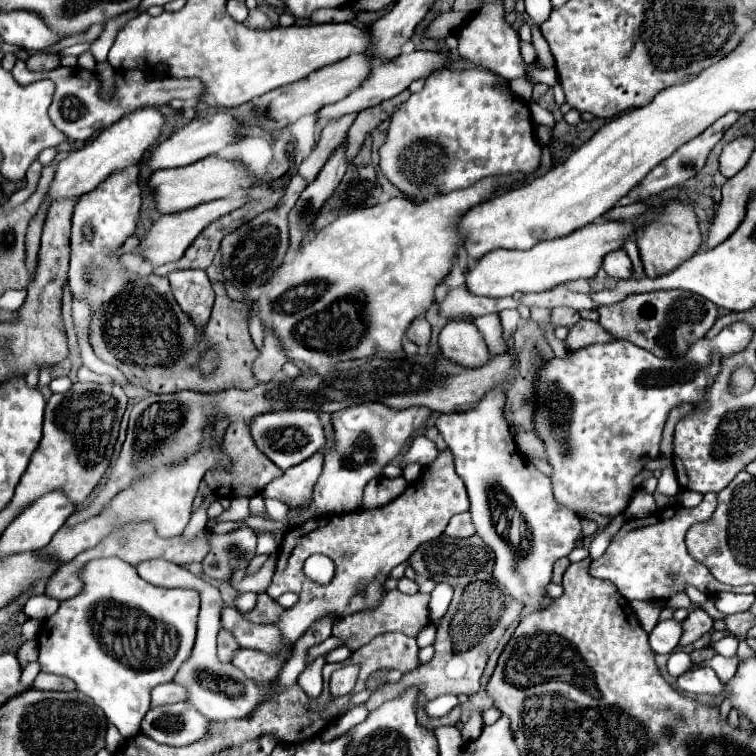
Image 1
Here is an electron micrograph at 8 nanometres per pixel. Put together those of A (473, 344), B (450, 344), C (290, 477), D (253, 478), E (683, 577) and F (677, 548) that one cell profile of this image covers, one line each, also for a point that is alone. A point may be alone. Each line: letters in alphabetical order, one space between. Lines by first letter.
A B
C
D
E F

